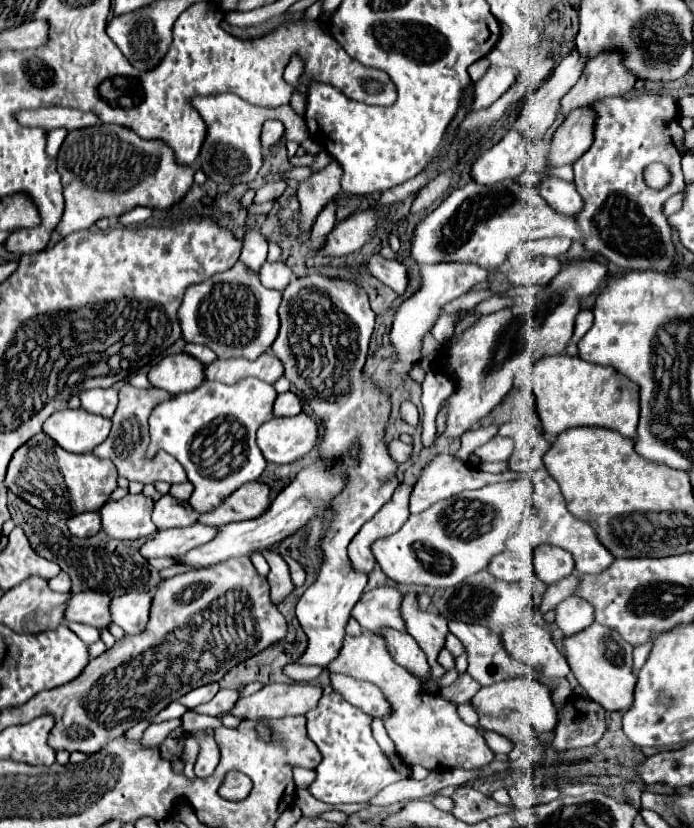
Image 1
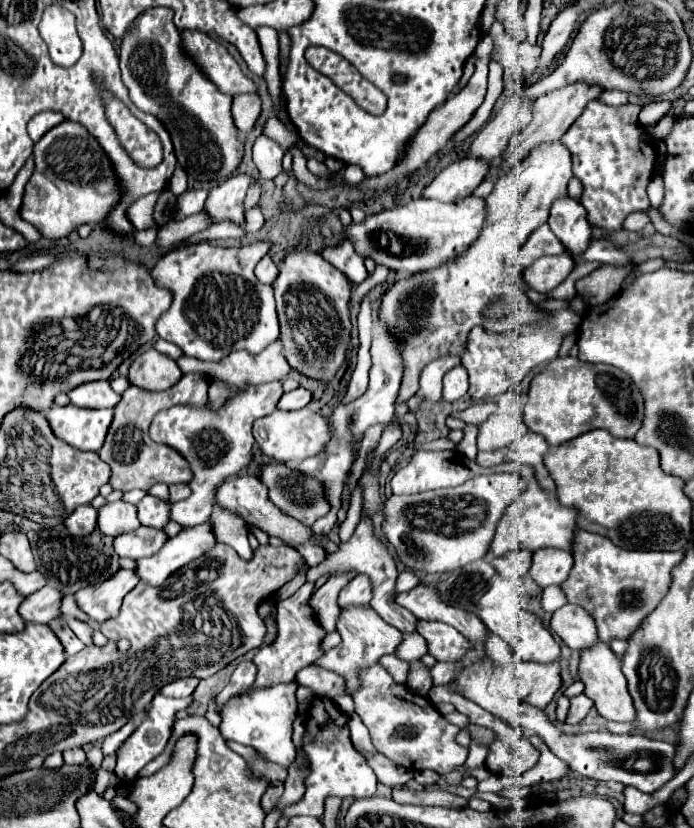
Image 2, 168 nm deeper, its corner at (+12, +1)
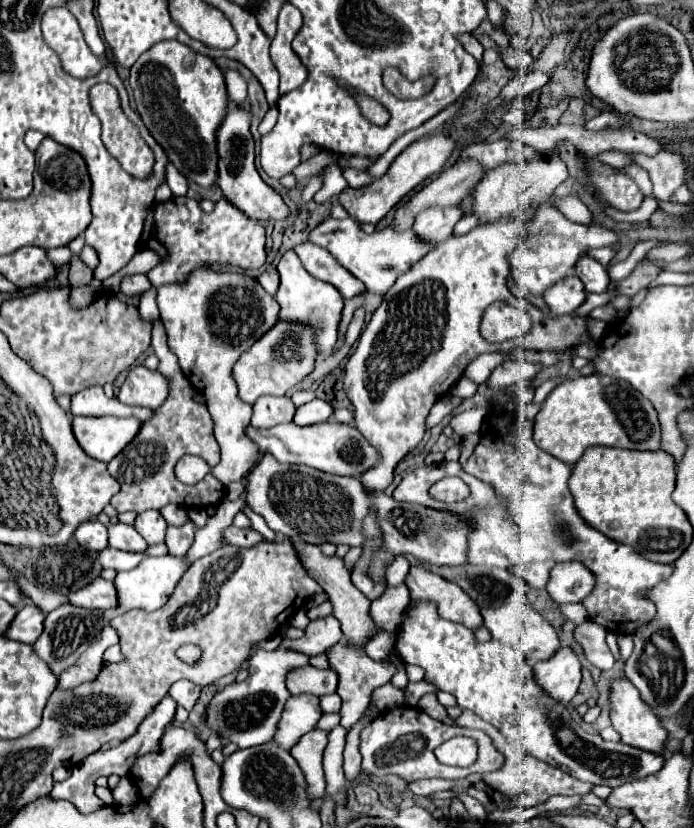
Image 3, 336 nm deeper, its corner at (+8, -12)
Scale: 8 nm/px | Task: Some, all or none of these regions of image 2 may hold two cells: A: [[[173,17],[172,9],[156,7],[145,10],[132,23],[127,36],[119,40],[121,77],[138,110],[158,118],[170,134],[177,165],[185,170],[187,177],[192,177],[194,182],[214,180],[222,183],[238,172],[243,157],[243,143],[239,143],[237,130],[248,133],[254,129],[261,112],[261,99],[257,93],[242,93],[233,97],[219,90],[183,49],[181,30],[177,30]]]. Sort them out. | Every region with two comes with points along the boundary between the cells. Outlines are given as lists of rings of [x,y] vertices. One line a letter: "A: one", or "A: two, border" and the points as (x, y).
A: two, border (233, 97), (230, 110), (233, 124), (237, 129)

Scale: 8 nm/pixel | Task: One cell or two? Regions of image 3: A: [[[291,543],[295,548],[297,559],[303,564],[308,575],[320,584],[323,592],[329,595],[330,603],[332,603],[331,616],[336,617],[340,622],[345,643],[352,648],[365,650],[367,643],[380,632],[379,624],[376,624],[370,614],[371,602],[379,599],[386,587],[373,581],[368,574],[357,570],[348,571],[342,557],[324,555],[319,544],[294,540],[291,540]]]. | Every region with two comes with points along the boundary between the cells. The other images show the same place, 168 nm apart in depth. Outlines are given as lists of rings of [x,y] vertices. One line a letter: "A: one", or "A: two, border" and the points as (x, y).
A: two, border (351, 572), (351, 582), (371, 601)

